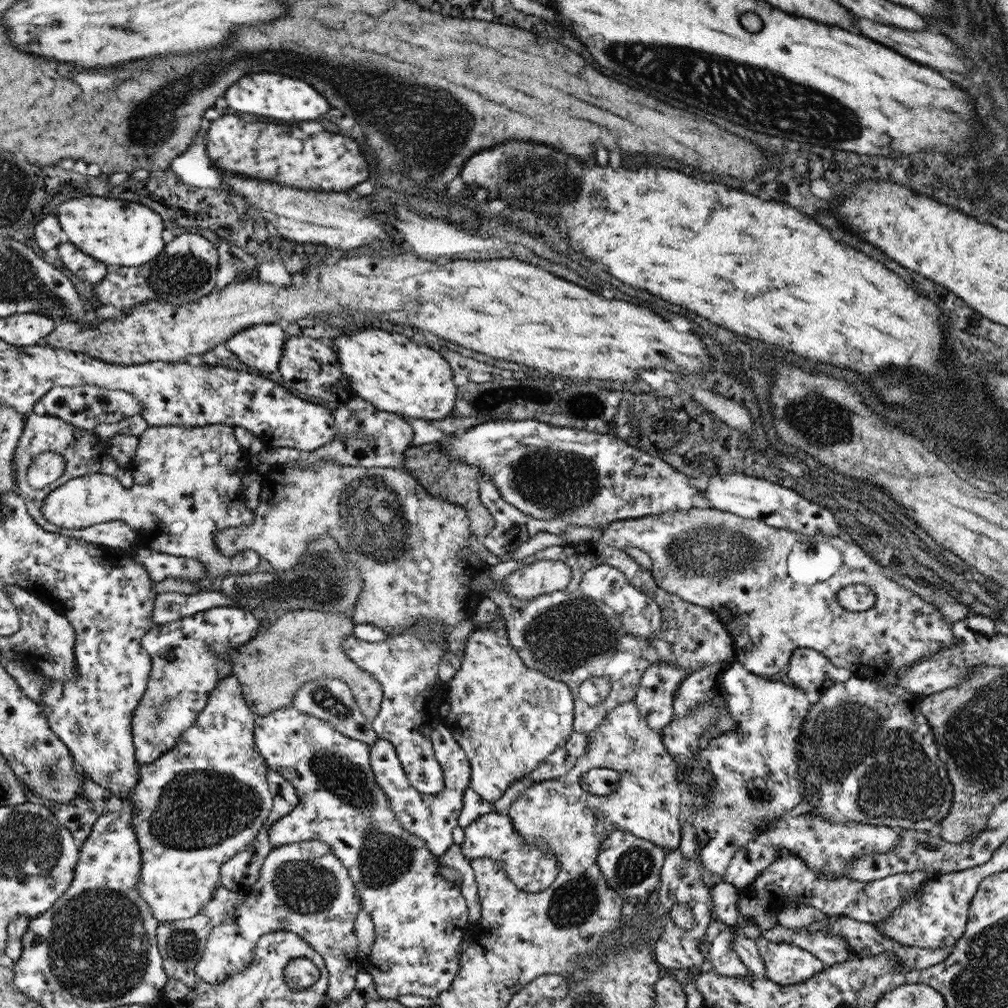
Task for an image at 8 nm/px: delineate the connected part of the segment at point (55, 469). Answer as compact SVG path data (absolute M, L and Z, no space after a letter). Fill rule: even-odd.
M46 450L36 454L28 464L26 479L32 489L41 489L61 476L65 463L62 456Z

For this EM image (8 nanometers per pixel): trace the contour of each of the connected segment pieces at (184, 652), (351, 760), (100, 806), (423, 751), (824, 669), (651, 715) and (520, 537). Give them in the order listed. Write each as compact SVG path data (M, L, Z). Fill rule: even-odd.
M216 606L165 624L154 624L146 631L140 638L140 644L151 657L151 670L145 690L141 693L142 697L131 717L132 742L137 766L153 763L163 755L163 752L175 747L181 733L196 722L200 711L207 706L212 688L221 679L231 676L232 664L228 659L227 650L259 634L259 627L258 617L253 616L252 612L243 611L239 607Z
M283 707L279 710L270 712L267 716L257 716L255 720L255 744L257 750L260 751L261 757L264 758L265 765L277 775L283 777L296 792L298 804L295 808L276 820L269 828L266 829L267 838L272 848L277 848L285 844L293 844L305 840L320 840L329 845L341 865L348 870L348 876L352 879L353 884L359 890L360 900L364 911L370 916L374 926L374 939L370 953L367 958L373 963L374 969L371 969L370 975L376 990L376 993L383 999L394 999L399 995L421 995L422 997L437 1000L440 992L447 990L452 984L452 980L456 976L458 968L460 968L459 952L461 948L461 934L463 934L463 926L465 920L468 919L468 906L465 906L464 895L461 890L457 890L458 882L455 880L447 881L437 874L439 867L439 858L433 856L426 847L426 842L417 835L406 831L402 828L400 822L395 819L395 815L387 804L387 798L383 796L377 783L373 779L373 774L369 766L369 750L368 746L361 741L353 740L351 737L344 736L344 733L336 732L327 721L309 716L307 713L289 707Z
M75 768L75 776L82 778L82 788L73 800L66 804L51 803L47 807L56 815L65 828L69 829L78 846L82 846L96 818L105 811L127 813L126 805L107 788L95 784L83 769Z
M417 621L414 625L399 631L398 633L385 633L382 641L365 642L355 638L352 634L347 635L341 642L340 647L344 653L366 673L370 673L383 689L383 698L380 702L380 710L372 720L372 728L376 736L382 740L387 740L393 749L403 770L405 783L411 790L424 795L439 795L444 791L443 770L435 758L435 750L432 749L430 740L430 722L435 722L435 688L432 682L436 680L437 666L441 656L447 650L446 635L442 635L444 628L439 623L427 623L426 628L430 628L426 633L420 633L424 622Z
M794 648L787 663L790 684L804 692L822 693L836 682L852 676L850 670L833 666L820 652L810 648Z
M658 662L646 668L637 687L636 696L631 701L653 732L660 733L665 725L672 721L675 714L672 696L677 683L689 673L691 672L685 672L685 668L666 662Z
M481 475L478 480L478 497L480 503L494 518L494 527L489 534L479 539L479 545L487 549L491 554L494 554L497 558L504 558L508 552L513 552L521 544L527 543L532 534L537 534L539 531L546 531L549 534L562 534L565 528L565 524L560 517L552 518L550 521L531 518L528 514L523 514L514 506L501 500L497 487L490 482L488 476Z

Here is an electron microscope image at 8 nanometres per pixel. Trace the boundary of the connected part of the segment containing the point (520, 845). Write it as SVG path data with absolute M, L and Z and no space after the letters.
M491 811L475 817L473 822L463 829L463 834L460 851L468 861L485 857L485 860L497 862L513 884L525 892L534 893L545 890L561 870L554 852L548 850L546 846L534 846L524 838L520 838L505 812Z

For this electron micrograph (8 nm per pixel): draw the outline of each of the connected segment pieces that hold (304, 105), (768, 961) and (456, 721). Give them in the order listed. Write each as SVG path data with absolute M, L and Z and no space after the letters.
M249 74L237 80L237 84L229 86L225 92L227 110L233 108L243 114L255 114L255 116L267 116L271 120L283 120L283 122L303 122L314 120L329 110L329 104L305 82L277 76L277 74Z
M761 937L755 944L764 962L765 976L775 984L800 984L825 968L816 956L792 944L769 942Z
M475 629L470 633L465 641L465 649L463 651L463 658L460 662L459 670L445 683L447 686L445 703L449 705L449 710L444 717L443 725L449 732L454 733L454 739L457 745L460 746L461 750L464 752L464 756L467 757L467 762L471 769L471 777L468 786L485 802L492 804L495 800L500 799L512 783L515 783L521 777L525 777L527 773L536 769L538 764L543 762L549 754L563 746L573 733L572 722L575 718L574 701L572 700L568 686L558 680L549 677L541 677L538 671L527 668L527 665L524 665L523 661L519 658L517 651L508 643L508 638L496 636L495 632L491 629Z

